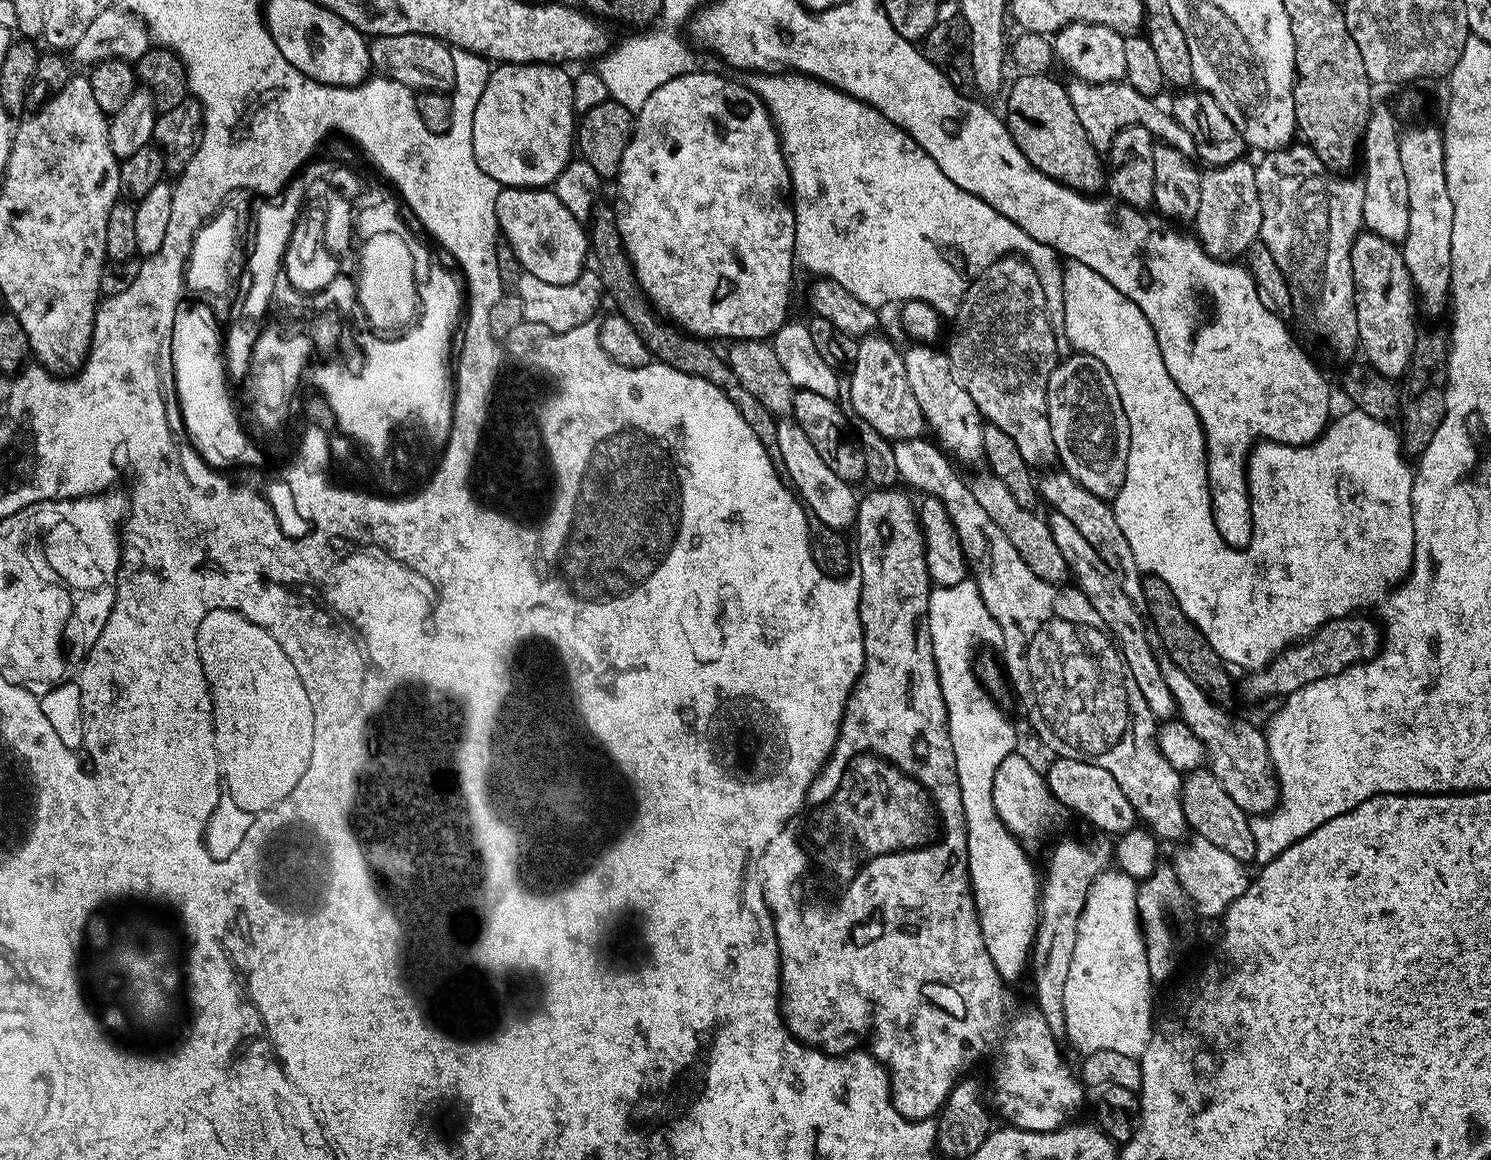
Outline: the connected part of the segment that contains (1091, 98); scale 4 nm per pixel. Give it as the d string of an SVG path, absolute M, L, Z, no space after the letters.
M1069 79L1066 87L1068 97L1074 106L1074 114L1078 114L1078 122L1082 122L1082 130L1086 130L1086 138L1093 144L1096 151L1104 154L1112 145L1112 139L1121 128L1130 124L1141 124L1152 132L1157 141L1174 146L1184 156L1196 156L1194 138L1176 119L1171 111L1156 108L1155 99L1138 94L1138 90L1131 88L1127 82L1113 82L1110 84L1091 84L1085 80Z

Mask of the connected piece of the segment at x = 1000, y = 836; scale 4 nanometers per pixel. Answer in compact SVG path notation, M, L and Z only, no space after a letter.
M965 578L962 582L958 582L954 588L933 587L930 592L930 611L928 614L928 633L932 639L932 649L936 655L936 667L938 668L938 678L942 686L942 698L948 707L948 733L952 739L952 746L956 750L956 773L958 774L958 786L964 789L964 817L966 818L966 826L968 827L968 873L972 879L972 896L976 899L976 913L980 919L980 929L982 930L982 938L986 942L986 950L990 950L990 958L994 958L994 966L998 970L998 974L1005 982L1013 982L1020 975L1025 975L1026 969L1030 964L1030 942L1036 939L1036 918L1038 915L1038 872L1032 869L1032 860L1024 853L1025 845L1016 839L1014 833L1004 825L1004 820L998 814L998 810L994 804L994 770L996 764L1002 762L1004 756L1009 756L1014 750L1012 744L1012 728L1008 724L1004 724L1008 716L995 704L993 693L989 692L980 682L980 677L977 669L974 667L974 656L972 660L972 644L996 644L998 633L996 624L991 619L990 610L986 606L986 602L982 602L982 594L978 590L976 583L971 579Z

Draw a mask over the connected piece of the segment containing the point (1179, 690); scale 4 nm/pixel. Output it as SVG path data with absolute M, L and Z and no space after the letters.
M1160 656L1160 669L1166 686L1170 686L1170 694L1174 694L1179 719L1190 726L1190 730L1194 730L1202 742L1207 767L1214 778L1222 782L1226 794L1249 816L1271 812L1280 799L1280 785L1272 771L1267 735L1263 729L1256 728L1250 722L1230 720L1228 712L1213 702L1205 692L1198 690L1190 674L1186 674L1186 670L1178 670L1169 656Z

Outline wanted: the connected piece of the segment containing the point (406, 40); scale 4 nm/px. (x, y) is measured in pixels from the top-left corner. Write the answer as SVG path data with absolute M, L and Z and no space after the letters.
M424 32L375 37L368 45L368 53L377 73L402 82L407 88L448 94L456 87L453 49L445 41Z

